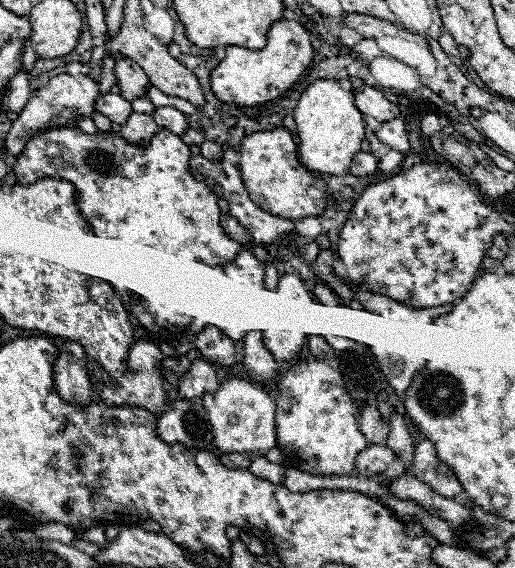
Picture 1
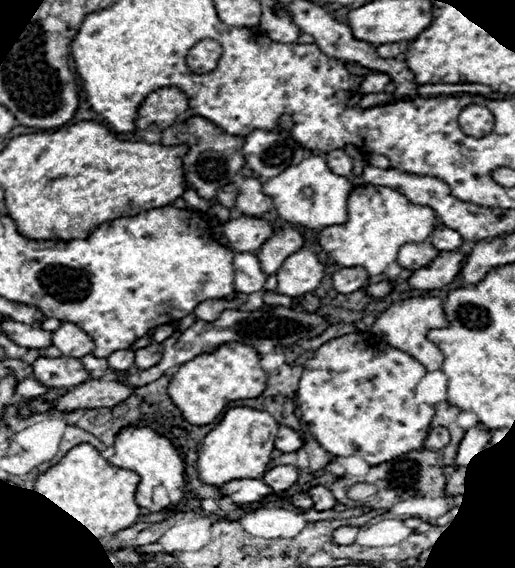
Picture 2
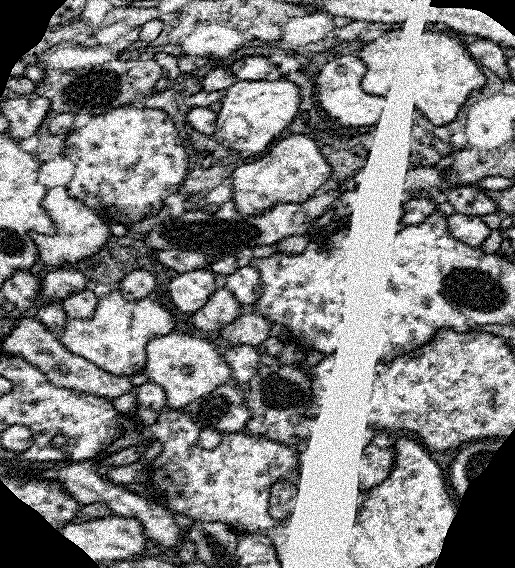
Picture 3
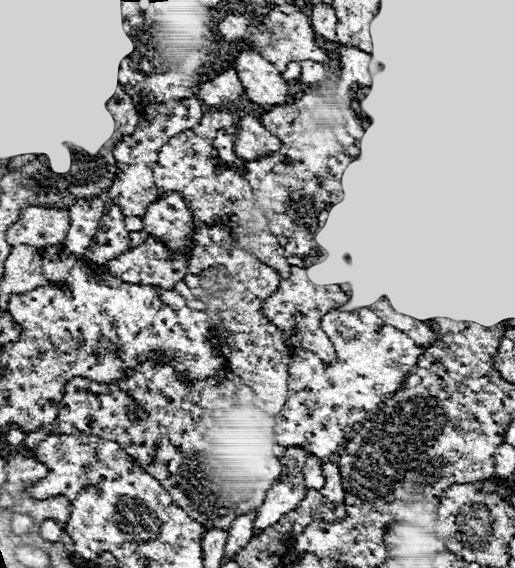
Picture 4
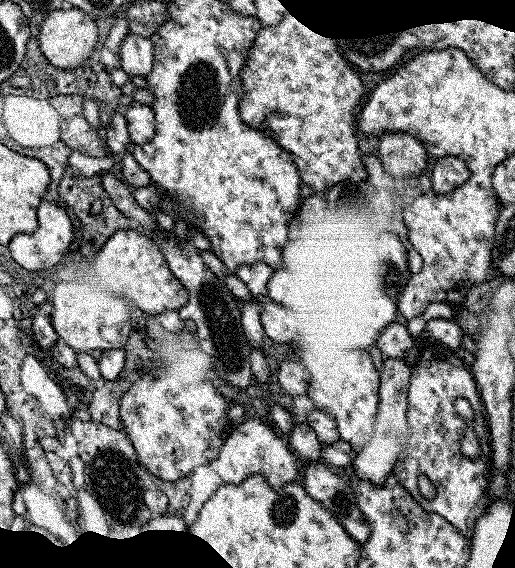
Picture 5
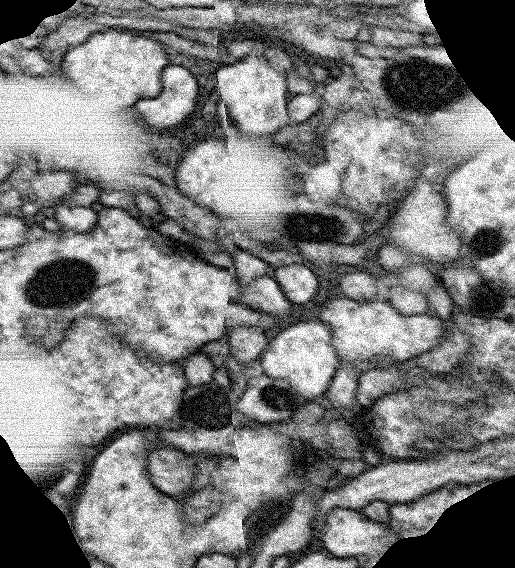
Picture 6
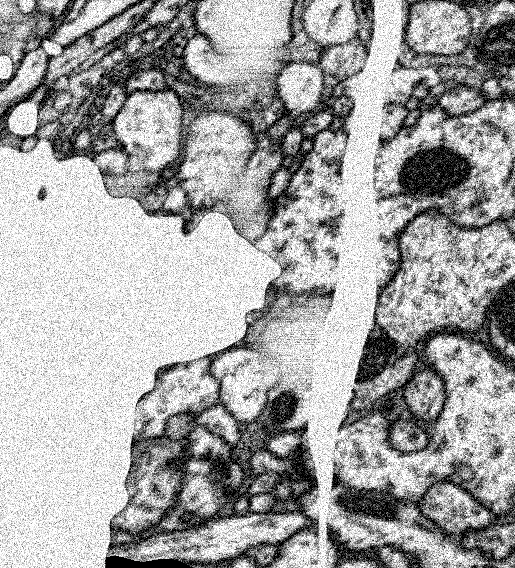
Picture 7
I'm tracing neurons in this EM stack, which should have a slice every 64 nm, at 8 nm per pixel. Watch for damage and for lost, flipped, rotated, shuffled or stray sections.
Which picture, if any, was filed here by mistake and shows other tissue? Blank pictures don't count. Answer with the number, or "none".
4

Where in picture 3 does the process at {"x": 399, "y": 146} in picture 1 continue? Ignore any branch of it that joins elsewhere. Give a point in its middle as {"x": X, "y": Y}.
{"x": 221, "y": 78}

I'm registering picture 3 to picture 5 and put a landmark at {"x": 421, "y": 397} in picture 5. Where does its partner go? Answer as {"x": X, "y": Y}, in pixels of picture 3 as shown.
{"x": 84, "y": 405}

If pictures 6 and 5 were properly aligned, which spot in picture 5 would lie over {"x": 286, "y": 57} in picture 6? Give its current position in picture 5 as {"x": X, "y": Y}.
{"x": 56, "y": 360}

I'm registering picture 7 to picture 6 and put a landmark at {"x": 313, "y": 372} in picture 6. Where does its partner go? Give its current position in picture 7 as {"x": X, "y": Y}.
{"x": 244, "y": 401}

